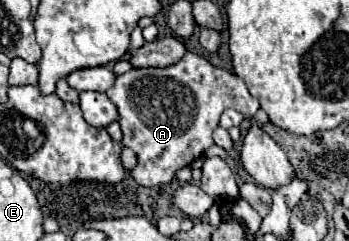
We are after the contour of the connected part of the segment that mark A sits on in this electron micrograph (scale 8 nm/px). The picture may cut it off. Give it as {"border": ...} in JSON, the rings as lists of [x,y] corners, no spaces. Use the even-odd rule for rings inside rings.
{"border":[[[191,51],[169,67],[131,69],[119,75],[115,85],[107,91],[107,97],[119,111],[119,125],[123,131],[121,143],[137,155],[137,165],[131,175],[143,187],[171,183],[177,169],[201,157],[213,145],[211,135],[225,109],[237,109],[247,117],[253,117],[259,109],[259,101],[249,95],[245,83],[237,75],[213,67],[207,59]]]}

